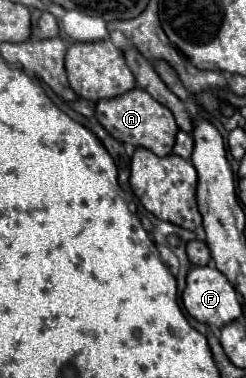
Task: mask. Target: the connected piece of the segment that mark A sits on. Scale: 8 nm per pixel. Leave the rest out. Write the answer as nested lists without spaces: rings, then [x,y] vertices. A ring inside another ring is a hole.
[[[139,87],[127,91],[119,97],[113,97],[113,99],[97,101],[95,117],[115,139],[119,139],[123,143],[131,143],[135,147],[145,147],[159,157],[165,157],[171,153],[175,135],[179,129],[173,119],[173,113],[165,105],[157,103],[147,91],[141,91]]]

